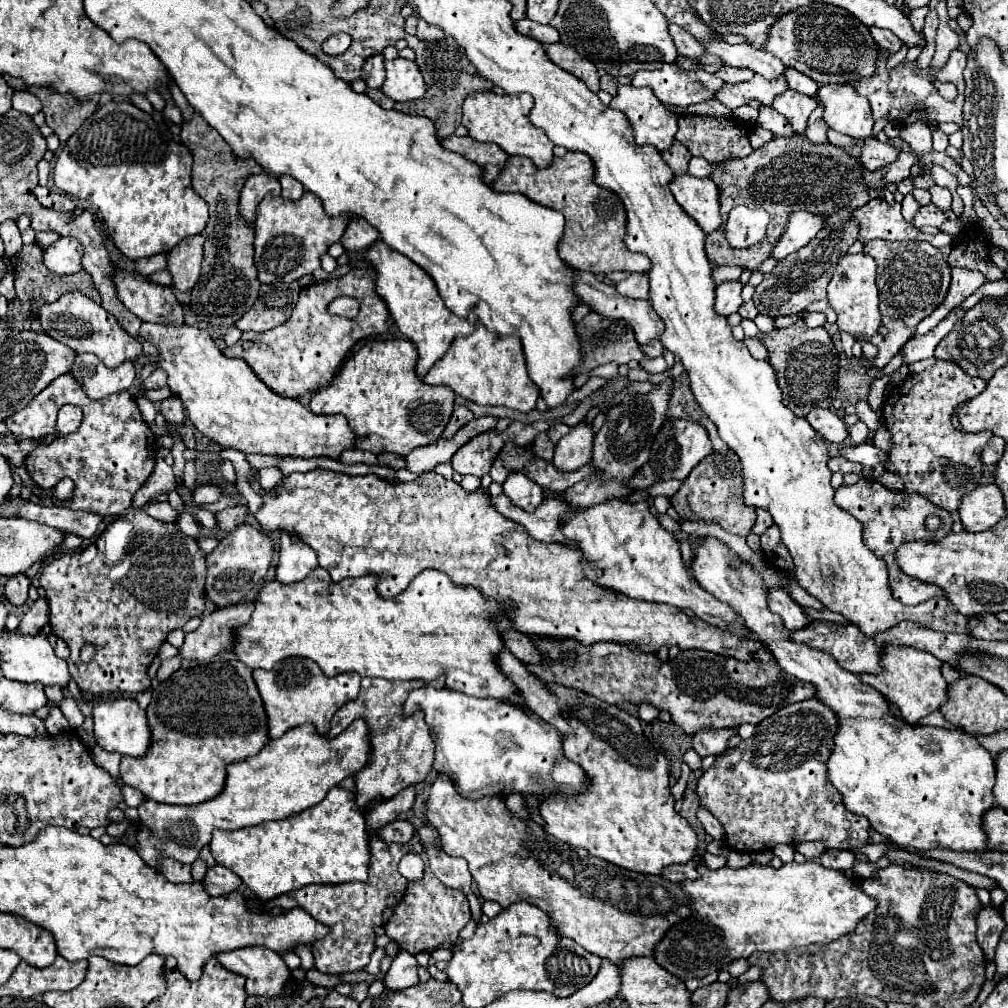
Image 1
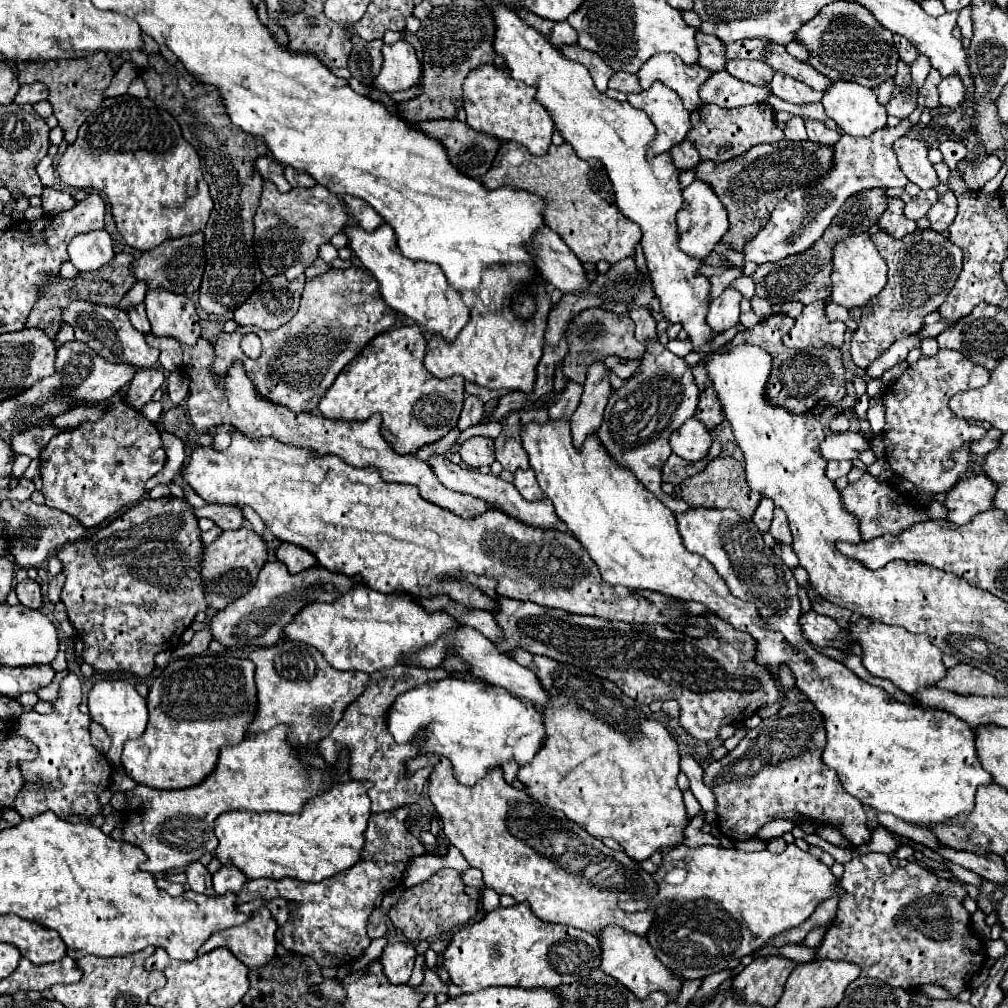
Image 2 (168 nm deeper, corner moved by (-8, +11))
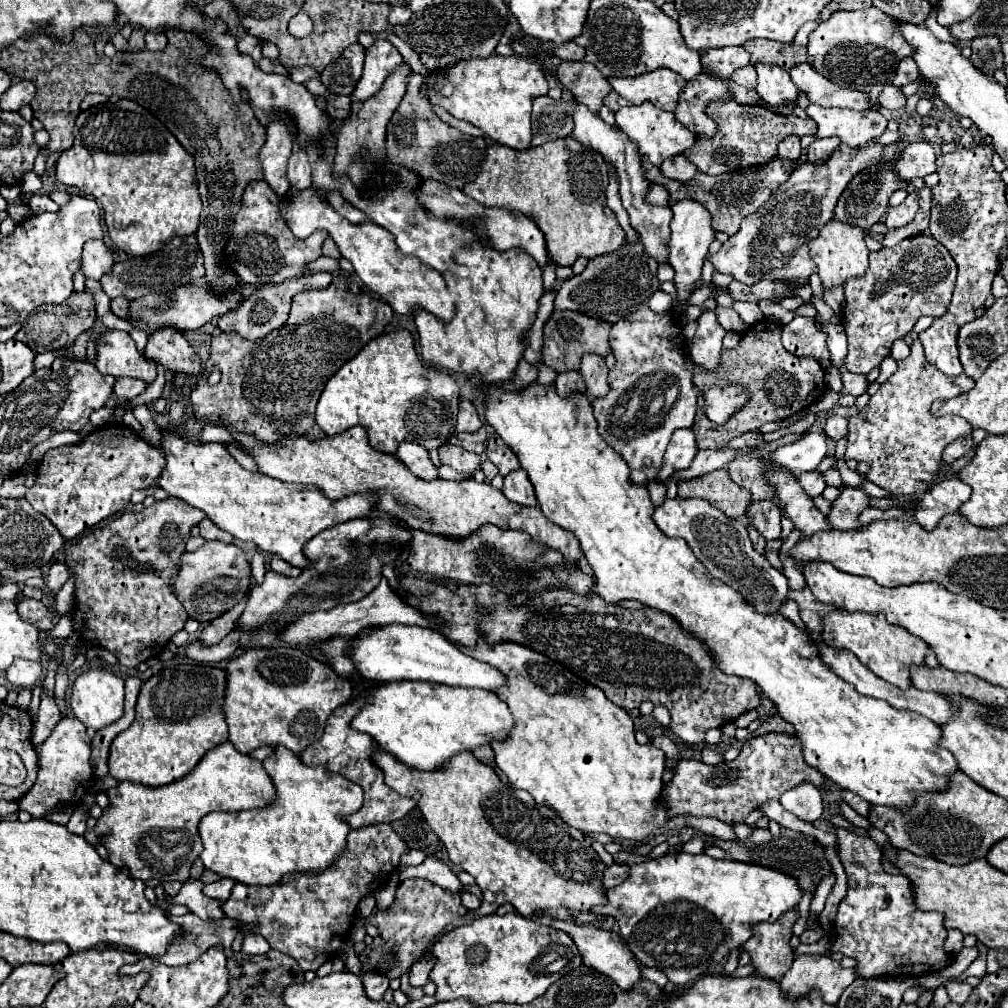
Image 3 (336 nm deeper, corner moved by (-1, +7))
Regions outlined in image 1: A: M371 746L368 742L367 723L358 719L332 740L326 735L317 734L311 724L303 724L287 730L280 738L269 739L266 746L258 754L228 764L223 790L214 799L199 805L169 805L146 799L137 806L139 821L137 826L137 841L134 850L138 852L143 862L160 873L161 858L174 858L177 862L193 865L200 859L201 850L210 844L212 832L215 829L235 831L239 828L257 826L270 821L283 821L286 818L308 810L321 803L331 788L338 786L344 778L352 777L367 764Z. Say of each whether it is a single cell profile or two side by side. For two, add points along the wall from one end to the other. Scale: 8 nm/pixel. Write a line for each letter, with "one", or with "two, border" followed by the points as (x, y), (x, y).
A: one

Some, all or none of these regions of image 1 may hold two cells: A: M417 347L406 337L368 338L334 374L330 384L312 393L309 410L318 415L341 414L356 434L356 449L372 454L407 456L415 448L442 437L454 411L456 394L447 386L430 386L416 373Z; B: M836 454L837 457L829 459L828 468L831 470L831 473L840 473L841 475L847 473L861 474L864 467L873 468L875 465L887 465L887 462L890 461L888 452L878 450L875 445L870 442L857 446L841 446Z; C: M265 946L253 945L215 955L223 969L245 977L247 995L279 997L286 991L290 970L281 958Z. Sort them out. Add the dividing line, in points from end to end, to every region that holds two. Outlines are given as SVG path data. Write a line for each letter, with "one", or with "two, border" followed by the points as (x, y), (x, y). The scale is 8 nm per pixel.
A: one
B: two, border (837, 457), (840, 456), (849, 461), (855, 461), (863, 467)
C: one

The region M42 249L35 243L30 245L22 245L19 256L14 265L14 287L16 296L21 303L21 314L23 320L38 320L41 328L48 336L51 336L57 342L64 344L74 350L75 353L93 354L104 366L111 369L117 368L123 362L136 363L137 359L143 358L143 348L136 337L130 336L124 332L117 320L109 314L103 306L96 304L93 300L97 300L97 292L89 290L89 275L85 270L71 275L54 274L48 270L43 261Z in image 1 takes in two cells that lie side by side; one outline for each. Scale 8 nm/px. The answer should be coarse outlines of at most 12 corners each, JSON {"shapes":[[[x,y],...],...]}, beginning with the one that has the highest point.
{"shapes":[[[35,243],[22,245],[14,287],[23,320],[38,320],[40,307],[63,294],[89,290],[85,270],[54,274]],[[79,291],[40,307],[48,336],[104,366],[143,348]]]}

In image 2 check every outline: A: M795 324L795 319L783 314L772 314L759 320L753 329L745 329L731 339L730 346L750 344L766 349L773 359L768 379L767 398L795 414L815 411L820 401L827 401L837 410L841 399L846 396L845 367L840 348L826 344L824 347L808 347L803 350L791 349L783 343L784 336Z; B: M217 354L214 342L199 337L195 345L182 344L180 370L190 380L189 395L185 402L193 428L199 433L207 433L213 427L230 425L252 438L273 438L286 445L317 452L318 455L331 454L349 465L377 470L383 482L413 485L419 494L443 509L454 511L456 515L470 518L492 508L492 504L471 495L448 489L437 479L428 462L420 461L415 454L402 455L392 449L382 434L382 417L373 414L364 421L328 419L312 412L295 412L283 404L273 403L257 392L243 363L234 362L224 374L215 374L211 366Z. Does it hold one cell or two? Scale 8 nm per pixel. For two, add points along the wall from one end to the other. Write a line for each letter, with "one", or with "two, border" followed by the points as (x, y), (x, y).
A: one
B: one

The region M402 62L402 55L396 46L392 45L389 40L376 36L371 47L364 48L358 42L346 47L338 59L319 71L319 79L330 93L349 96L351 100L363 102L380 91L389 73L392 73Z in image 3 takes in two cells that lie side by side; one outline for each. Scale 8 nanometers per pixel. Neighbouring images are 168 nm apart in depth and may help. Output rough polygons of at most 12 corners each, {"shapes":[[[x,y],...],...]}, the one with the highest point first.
{"shapes":[[[376,36],[365,48],[362,75],[349,95],[363,102],[380,91],[402,55]],[[349,45],[319,71],[330,93],[351,95],[362,75],[365,48]]]}

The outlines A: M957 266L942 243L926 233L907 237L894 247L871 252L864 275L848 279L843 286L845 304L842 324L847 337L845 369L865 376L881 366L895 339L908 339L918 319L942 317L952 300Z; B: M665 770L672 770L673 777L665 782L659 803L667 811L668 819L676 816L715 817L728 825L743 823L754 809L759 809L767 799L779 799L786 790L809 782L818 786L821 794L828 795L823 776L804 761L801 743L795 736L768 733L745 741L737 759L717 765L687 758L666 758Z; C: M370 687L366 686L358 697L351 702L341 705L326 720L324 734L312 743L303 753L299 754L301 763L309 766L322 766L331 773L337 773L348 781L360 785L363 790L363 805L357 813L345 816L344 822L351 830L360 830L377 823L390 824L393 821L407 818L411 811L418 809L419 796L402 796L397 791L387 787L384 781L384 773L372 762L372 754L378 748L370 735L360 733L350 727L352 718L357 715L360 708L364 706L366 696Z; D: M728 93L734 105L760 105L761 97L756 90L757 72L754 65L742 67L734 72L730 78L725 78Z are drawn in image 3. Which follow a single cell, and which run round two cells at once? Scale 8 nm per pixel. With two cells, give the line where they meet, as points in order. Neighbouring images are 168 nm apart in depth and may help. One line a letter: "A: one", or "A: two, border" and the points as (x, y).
A: one
B: one
C: one
D: two, border (729, 79), (745, 88), (755, 89)

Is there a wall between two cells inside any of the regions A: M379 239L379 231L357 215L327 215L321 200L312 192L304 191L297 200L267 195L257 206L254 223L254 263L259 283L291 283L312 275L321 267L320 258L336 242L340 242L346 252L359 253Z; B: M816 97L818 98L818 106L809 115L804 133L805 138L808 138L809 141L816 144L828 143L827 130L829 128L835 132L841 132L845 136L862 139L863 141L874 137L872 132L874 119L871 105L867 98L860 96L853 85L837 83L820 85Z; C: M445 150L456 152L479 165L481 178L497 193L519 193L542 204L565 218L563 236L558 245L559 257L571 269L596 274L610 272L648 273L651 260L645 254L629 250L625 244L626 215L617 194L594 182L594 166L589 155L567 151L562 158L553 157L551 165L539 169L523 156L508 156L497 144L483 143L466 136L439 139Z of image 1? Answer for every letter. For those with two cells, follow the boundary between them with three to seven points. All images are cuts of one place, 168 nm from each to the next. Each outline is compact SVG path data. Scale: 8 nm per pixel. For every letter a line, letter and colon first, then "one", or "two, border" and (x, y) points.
A: two, border (352, 215), (342, 233), (340, 241)
B: two, border (818, 103), (822, 104), (822, 118), (828, 128)
C: two, border (508, 156), (505, 160), (504, 168), (492, 181), (492, 184)

